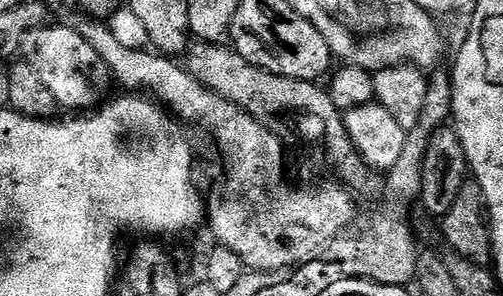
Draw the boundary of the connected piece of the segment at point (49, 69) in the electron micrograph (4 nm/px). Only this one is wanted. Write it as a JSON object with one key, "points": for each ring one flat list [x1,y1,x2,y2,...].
{"points":[[47,24,37,26,22,36,21,57,36,72,40,72,40,80,48,87,48,92,56,96,59,107,66,112,86,112,97,107,103,101,105,92,112,86,110,69,96,54,96,48,80,36,80,32,73,25,54,26]]}

